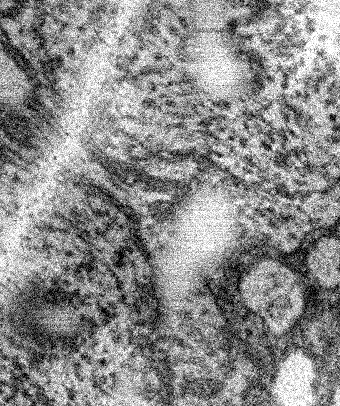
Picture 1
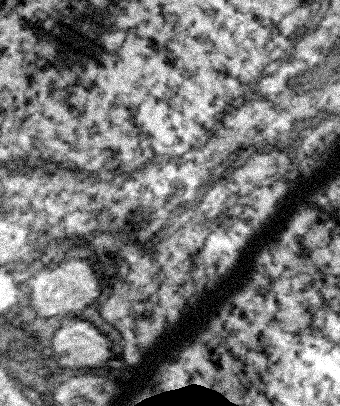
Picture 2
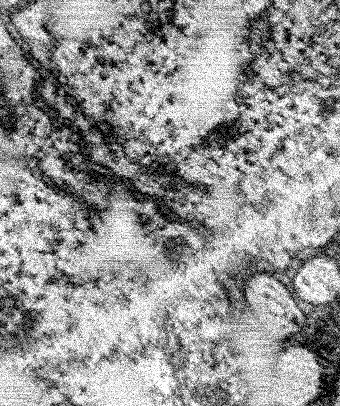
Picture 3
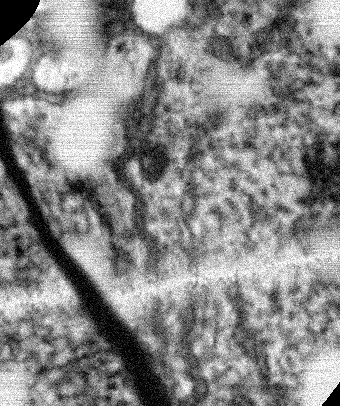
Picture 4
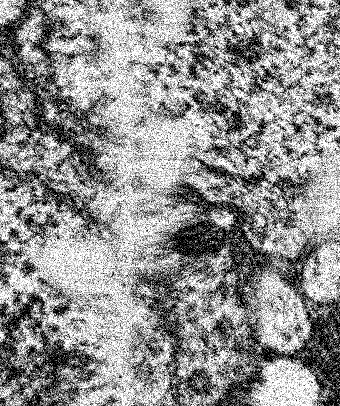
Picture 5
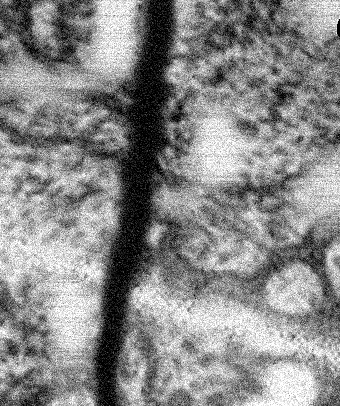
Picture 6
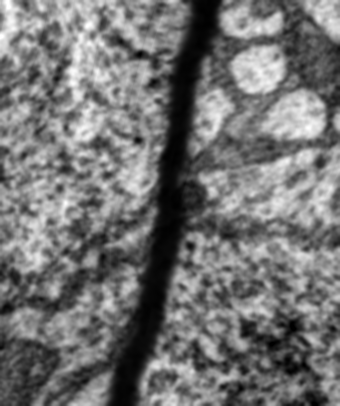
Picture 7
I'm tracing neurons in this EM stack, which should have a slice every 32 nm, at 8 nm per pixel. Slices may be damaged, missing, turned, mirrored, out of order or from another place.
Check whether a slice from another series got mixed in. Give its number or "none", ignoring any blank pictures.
none

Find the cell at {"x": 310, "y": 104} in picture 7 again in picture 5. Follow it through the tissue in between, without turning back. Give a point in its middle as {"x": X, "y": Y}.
{"x": 284, "y": 323}

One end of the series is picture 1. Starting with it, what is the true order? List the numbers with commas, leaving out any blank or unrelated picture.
1, 2, 3, 4, 5, 6, 7

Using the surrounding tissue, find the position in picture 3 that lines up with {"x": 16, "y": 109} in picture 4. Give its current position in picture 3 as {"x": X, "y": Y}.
{"x": 333, "y": 223}

